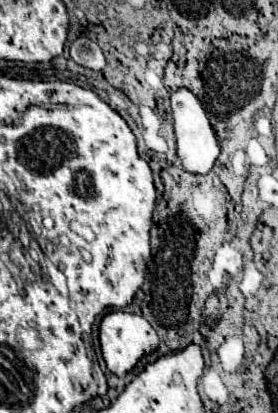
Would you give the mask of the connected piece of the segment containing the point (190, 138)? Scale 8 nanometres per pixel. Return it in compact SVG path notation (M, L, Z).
M179 88L177 92L171 94L171 110L173 110L173 124L177 136L177 150L183 158L185 170L193 174L207 174L213 168L215 160L219 158L221 148L219 148L217 132L213 130L201 100L189 88Z

